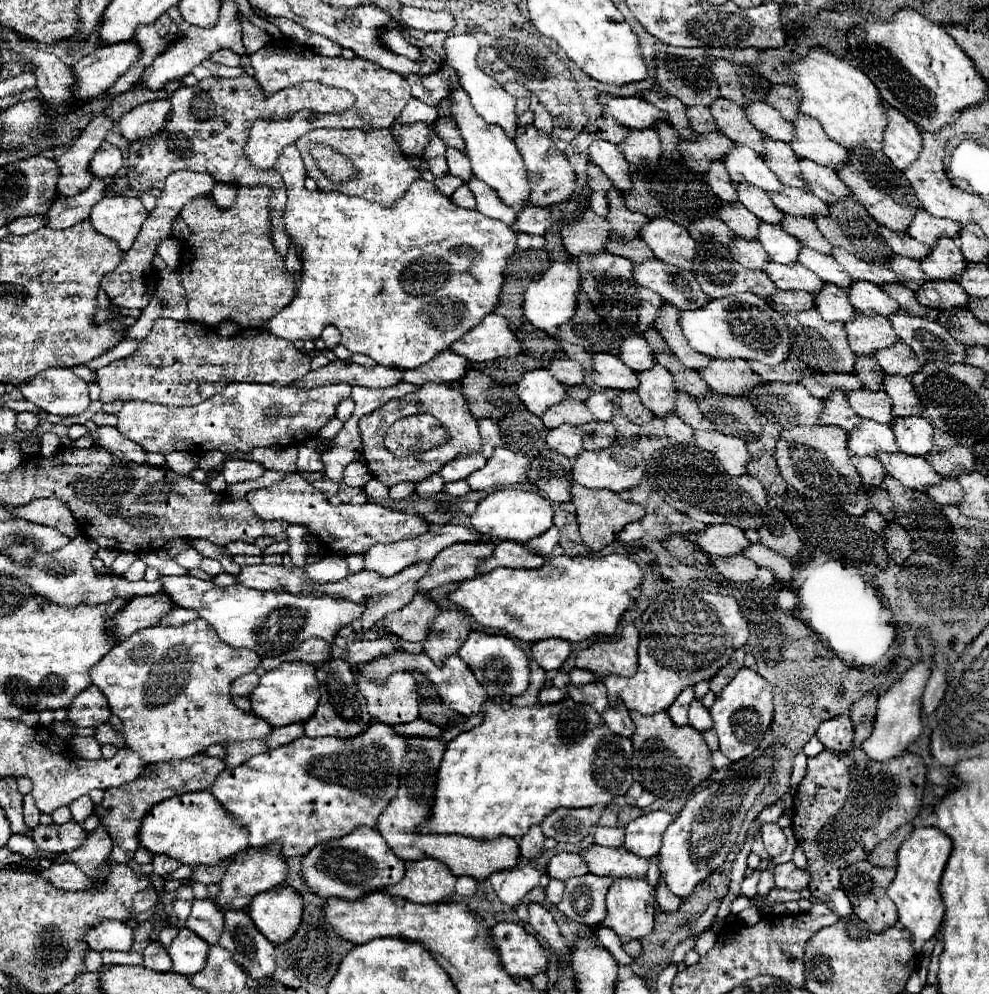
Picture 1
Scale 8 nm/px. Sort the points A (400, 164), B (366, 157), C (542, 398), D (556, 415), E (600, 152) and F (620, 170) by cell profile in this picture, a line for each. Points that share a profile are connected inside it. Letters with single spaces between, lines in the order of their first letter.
A B
C
D
E F

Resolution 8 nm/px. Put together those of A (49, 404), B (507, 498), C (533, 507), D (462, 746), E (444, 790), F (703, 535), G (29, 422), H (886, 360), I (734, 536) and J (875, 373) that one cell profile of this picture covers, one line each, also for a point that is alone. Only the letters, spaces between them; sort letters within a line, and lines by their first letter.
A
B C
D E
F I
G
H
J

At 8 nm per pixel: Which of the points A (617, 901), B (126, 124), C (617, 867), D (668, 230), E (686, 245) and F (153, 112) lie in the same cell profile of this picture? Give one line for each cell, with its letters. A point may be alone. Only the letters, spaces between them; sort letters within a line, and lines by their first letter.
A
B F
C
D E

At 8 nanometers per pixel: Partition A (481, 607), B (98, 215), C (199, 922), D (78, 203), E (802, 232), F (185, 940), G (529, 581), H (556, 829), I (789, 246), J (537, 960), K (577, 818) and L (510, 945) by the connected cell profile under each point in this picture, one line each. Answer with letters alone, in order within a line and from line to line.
A G
B
C
D
E
F
H K
I
J L

